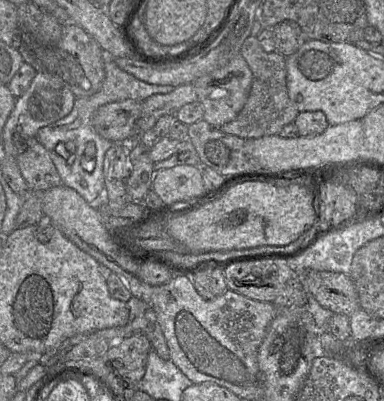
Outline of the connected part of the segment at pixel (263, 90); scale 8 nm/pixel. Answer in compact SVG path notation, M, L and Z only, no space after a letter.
M251 35L244 41L240 54L247 62L253 76L249 96L243 109L232 121L215 128L242 139L277 135L283 126L293 123L299 113L288 96L286 57L276 51L271 53L263 51L256 36Z

